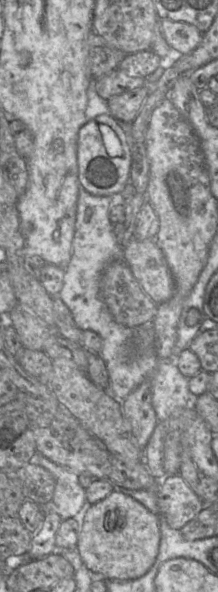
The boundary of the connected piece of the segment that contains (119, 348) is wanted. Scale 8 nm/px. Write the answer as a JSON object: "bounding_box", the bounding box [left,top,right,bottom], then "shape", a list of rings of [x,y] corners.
{"bounding_box":[58,184,193,421],"shape":[[[80,184],[77,202],[75,232],[72,242],[71,258],[64,268],[63,287],[58,296],[72,313],[75,324],[83,330],[97,333],[103,341],[100,352],[109,374],[109,391],[118,400],[124,400],[145,379],[150,379],[152,384],[152,406],[158,421],[167,421],[175,410],[184,410],[189,407],[193,395],[189,390],[188,379],[179,371],[175,359],[159,359],[154,347],[154,331],[149,325],[129,328],[117,323],[100,295],[100,279],[105,267],[114,260],[123,260],[123,247],[117,242],[113,225],[109,220],[112,196],[96,196],[86,191]]]}

